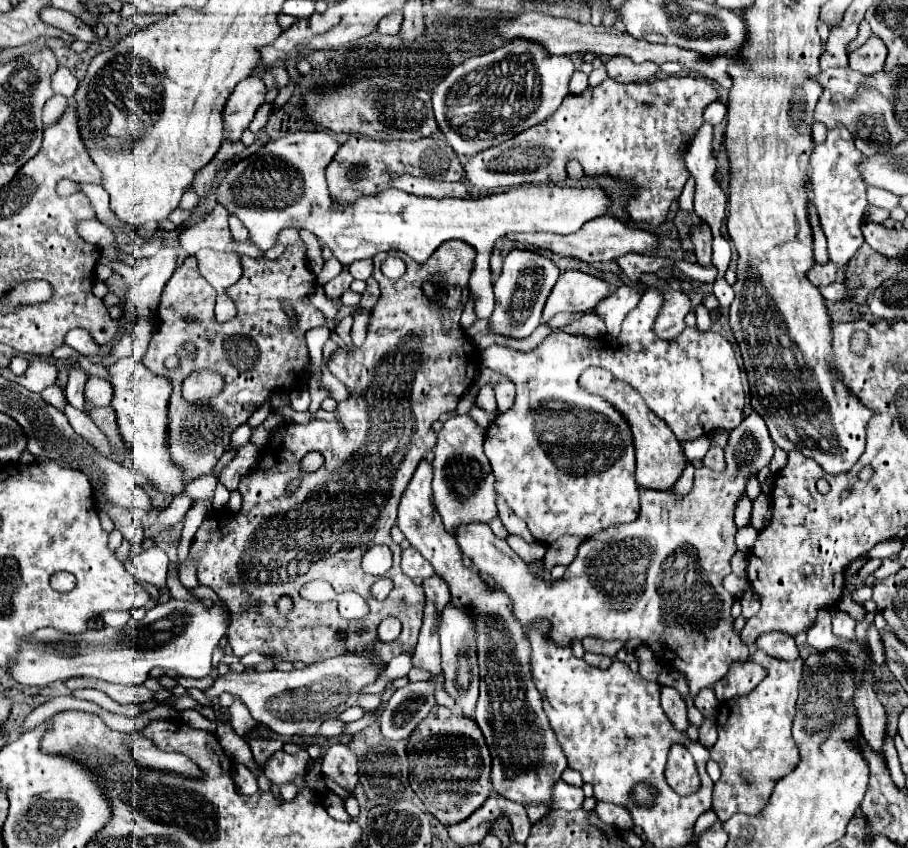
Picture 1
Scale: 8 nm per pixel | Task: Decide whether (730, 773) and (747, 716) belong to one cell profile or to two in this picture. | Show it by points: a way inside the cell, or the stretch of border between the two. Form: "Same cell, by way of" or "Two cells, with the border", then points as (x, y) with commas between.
Same cell, by way of (731, 758)

